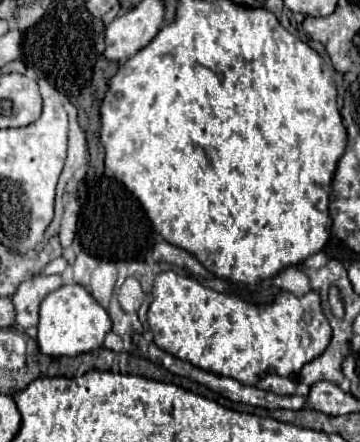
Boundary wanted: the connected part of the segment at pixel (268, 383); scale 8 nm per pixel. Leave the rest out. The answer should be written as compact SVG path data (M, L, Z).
M267 374L263 376L257 384L255 384L259 390L269 390L273 394L279 394L279 396L291 396L295 392L295 380L291 378L283 378L283 376L277 376L277 374Z

